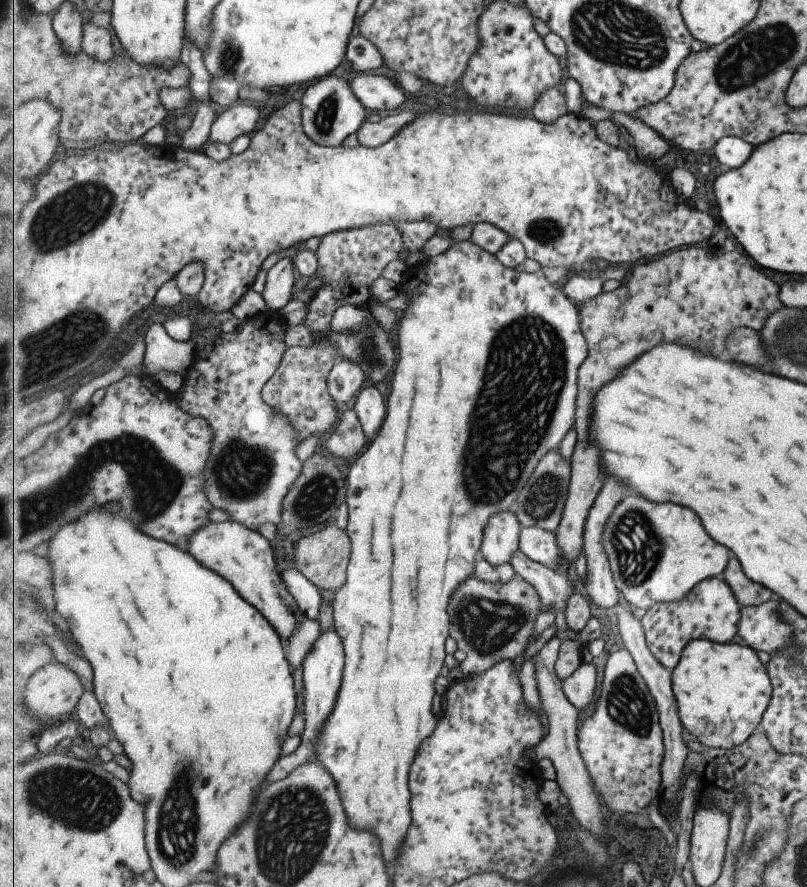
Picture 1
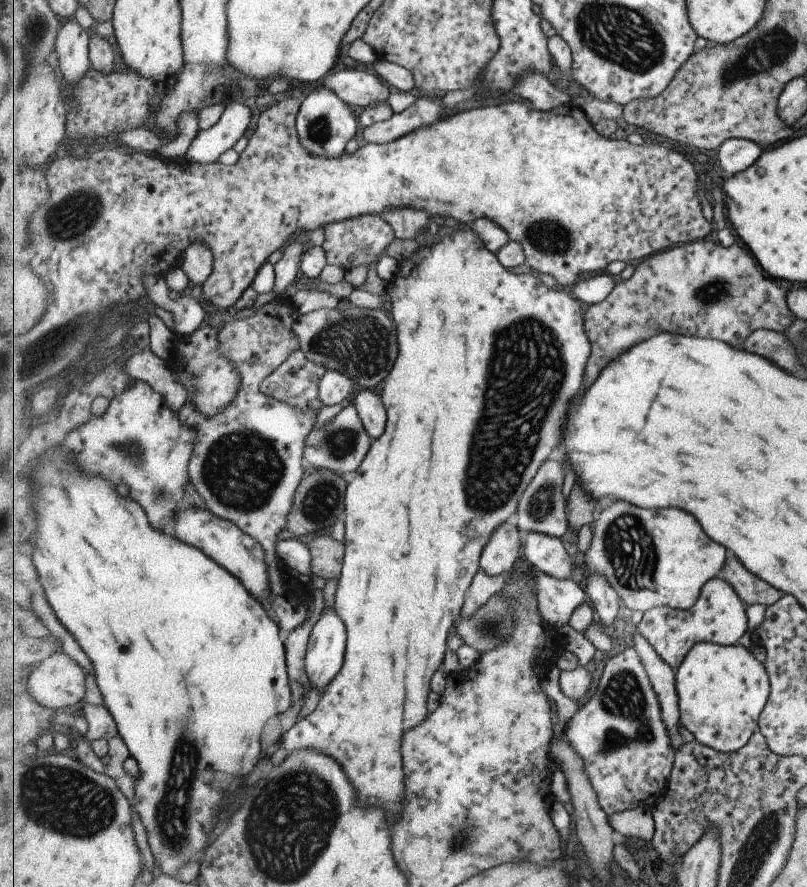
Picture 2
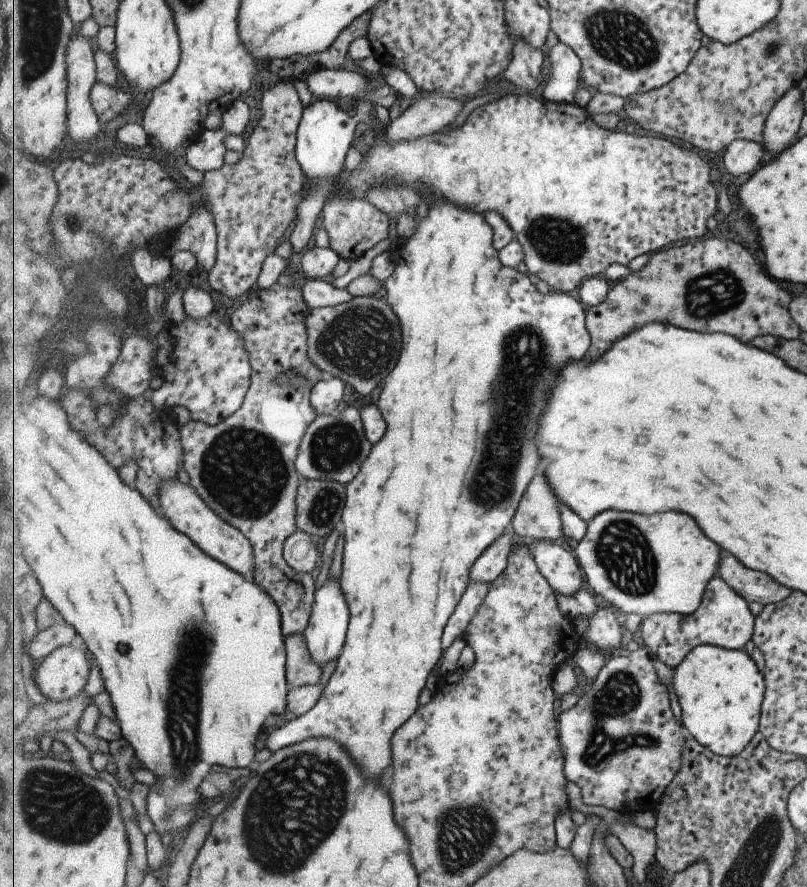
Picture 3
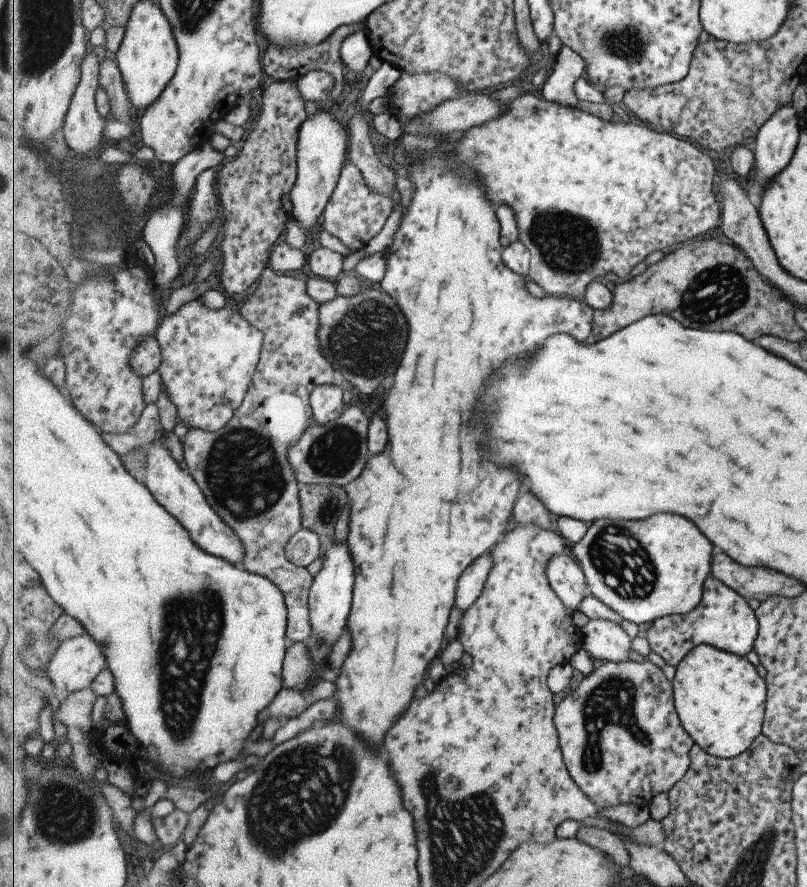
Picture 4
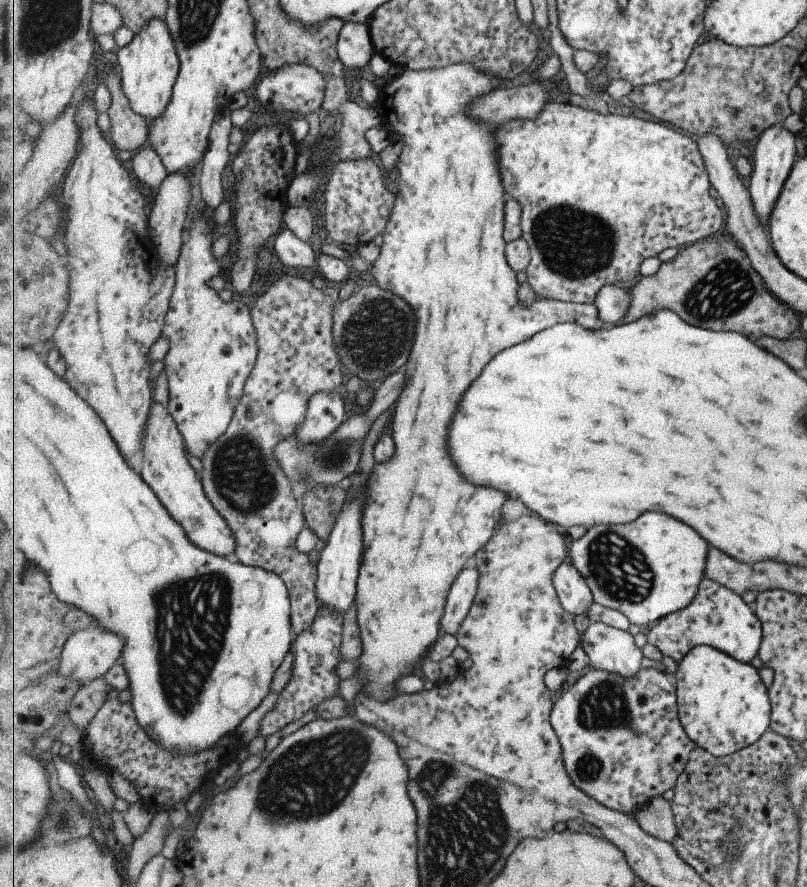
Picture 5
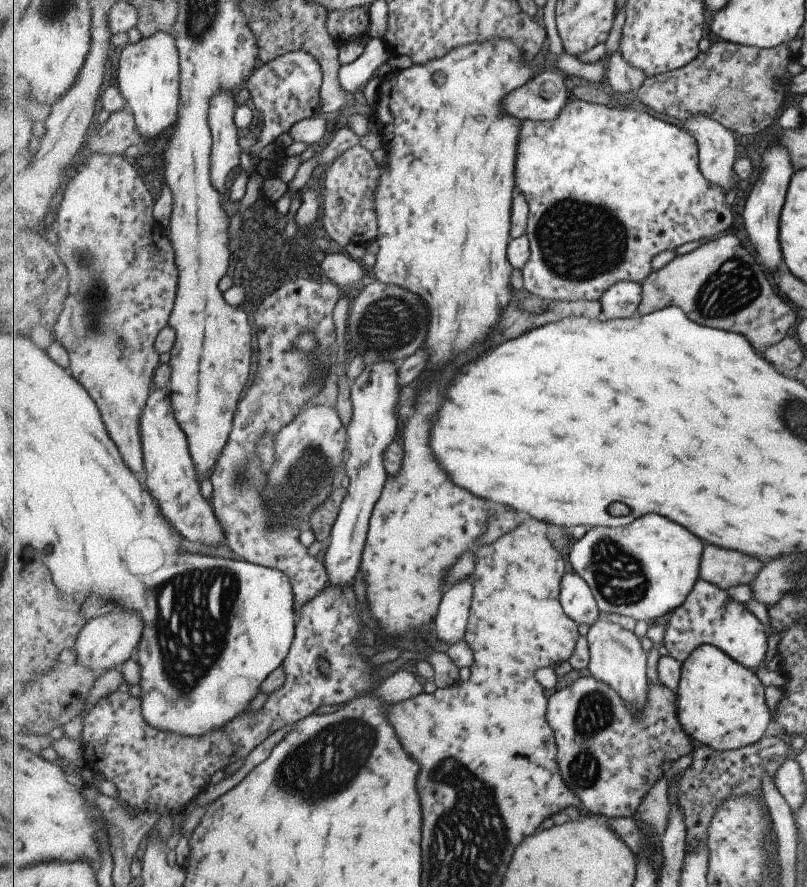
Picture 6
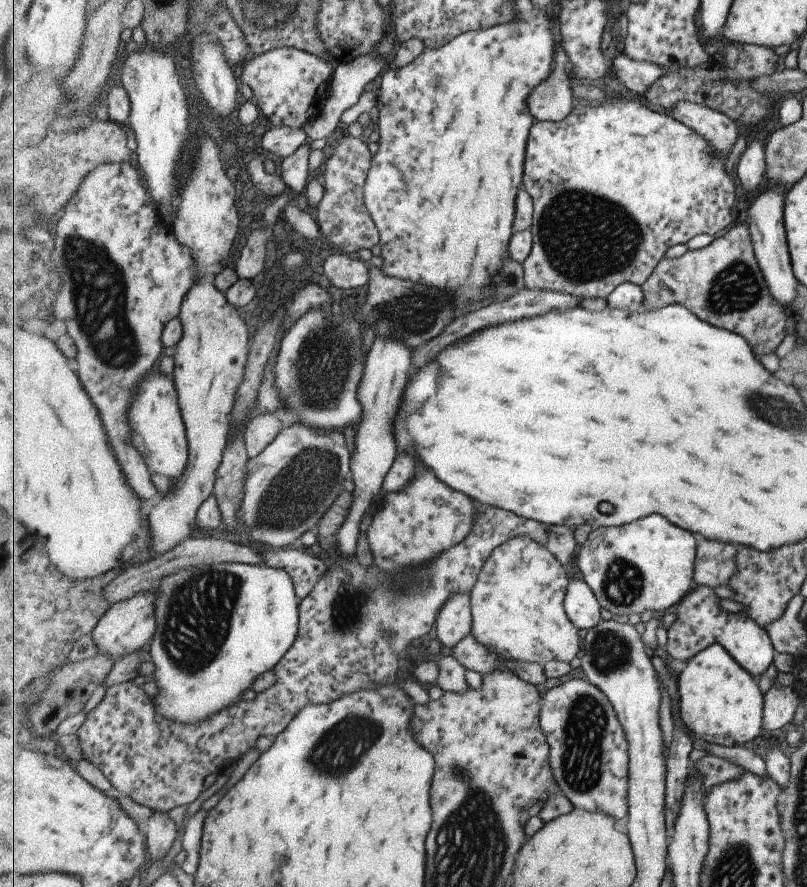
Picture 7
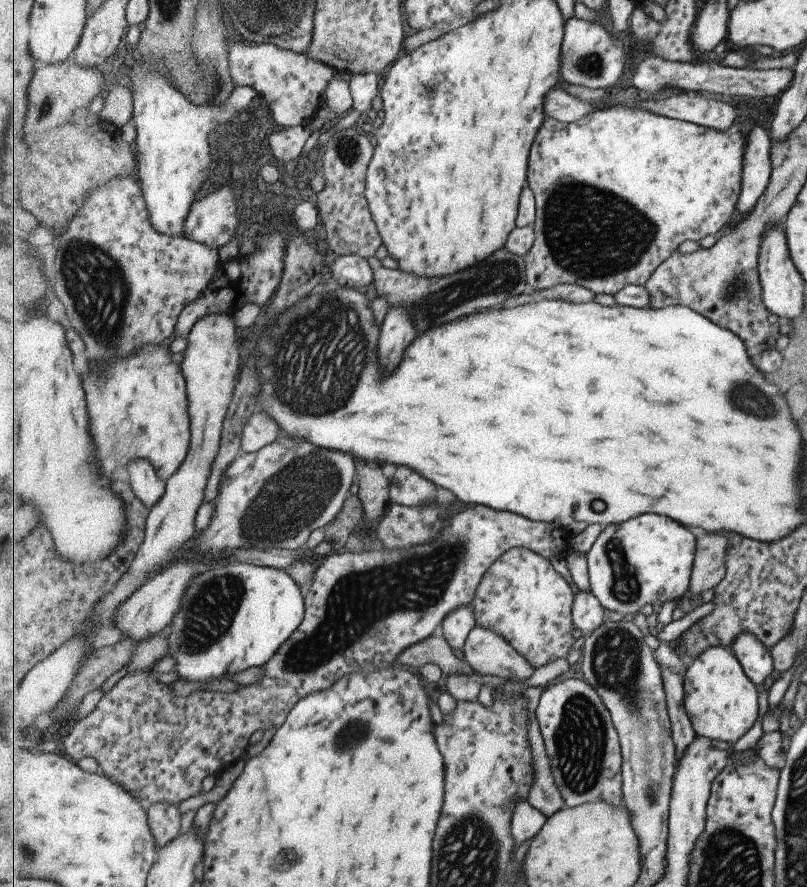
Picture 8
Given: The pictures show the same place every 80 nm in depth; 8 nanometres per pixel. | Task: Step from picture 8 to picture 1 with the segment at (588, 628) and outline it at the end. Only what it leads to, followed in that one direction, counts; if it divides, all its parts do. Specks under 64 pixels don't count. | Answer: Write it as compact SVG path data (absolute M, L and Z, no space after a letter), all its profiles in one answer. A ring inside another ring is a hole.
M540 526L522 527L520 549L535 562L544 564L548 569L567 566L562 560L562 553L556 534Z

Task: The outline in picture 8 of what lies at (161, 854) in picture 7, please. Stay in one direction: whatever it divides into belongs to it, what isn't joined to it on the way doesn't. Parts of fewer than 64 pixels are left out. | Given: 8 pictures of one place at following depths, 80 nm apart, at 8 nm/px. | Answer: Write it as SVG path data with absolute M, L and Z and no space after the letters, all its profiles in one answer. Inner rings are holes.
M157 803L156 805L151 805L147 807L147 812L149 816L149 822L151 824L151 830L153 830L154 839L158 842L158 848L166 847L169 843L172 843L179 834L181 834L181 817L185 817L187 815L181 815L179 812L179 808L177 805L170 805L167 803Z

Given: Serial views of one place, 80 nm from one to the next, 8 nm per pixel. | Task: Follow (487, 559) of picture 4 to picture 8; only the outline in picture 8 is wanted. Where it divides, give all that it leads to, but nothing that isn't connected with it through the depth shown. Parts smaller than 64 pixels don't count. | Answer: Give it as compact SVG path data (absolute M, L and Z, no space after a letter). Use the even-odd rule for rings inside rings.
M463 606L463 608L457 608L455 612L451 612L447 616L441 626L440 632L445 636L447 643L453 650L462 651L475 626L476 617L474 616L474 608Z

